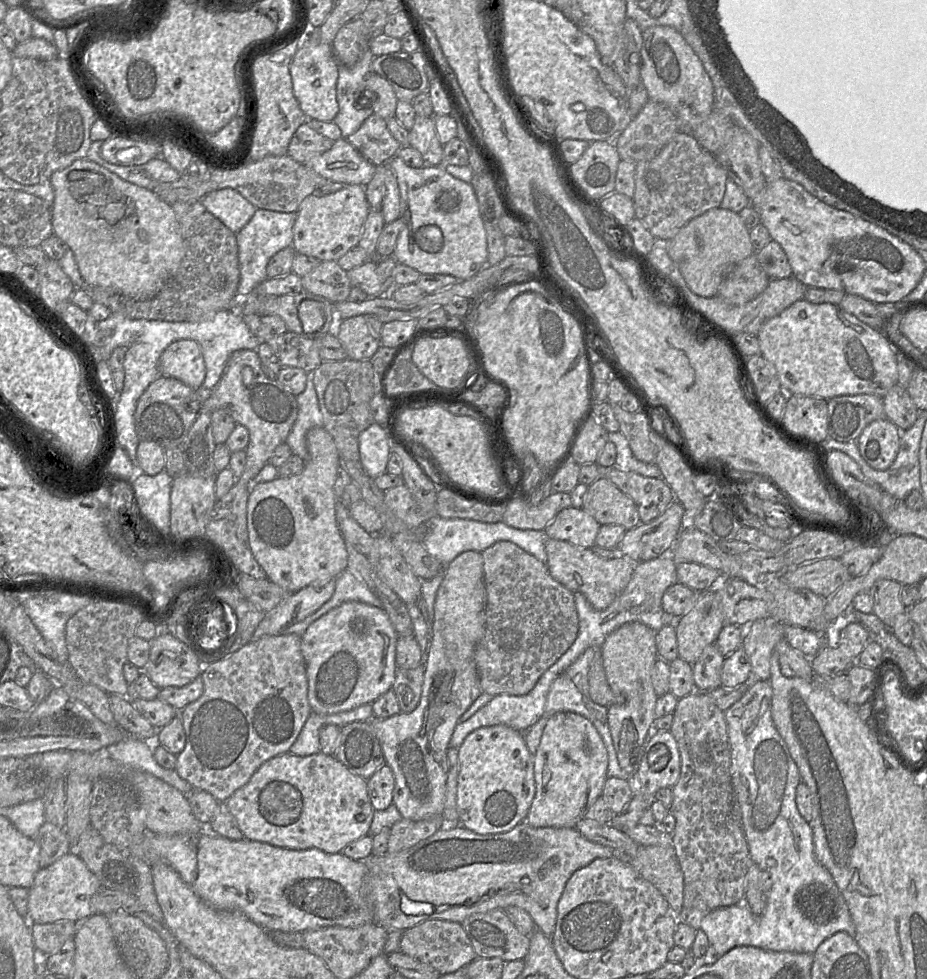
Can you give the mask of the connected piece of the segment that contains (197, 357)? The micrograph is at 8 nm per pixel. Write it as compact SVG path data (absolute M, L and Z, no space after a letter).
M190 339L172 342L160 357L160 375L178 379L194 391L201 391L206 368L198 343Z

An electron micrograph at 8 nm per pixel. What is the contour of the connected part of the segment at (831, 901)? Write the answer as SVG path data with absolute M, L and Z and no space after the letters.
M811 884L799 891L800 910L806 910L811 920L826 925L834 919L837 907L847 905L836 884L827 887L823 884Z

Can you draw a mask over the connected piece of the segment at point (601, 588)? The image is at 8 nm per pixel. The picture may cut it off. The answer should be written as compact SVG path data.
M547 538L545 543L547 568L550 575L573 593L582 593L596 610L607 608L629 583L635 563L626 556L603 559L590 548L579 547L569 542Z

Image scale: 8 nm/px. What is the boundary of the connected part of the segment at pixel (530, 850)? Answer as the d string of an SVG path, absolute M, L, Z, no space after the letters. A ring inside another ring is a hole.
M522 821L512 830L496 834L477 834L462 826L451 829L440 829L434 835L419 842L418 844L398 853L386 853L381 856L371 855L366 861L367 872L362 885L362 898L368 903L373 914L373 923L384 927L386 930L407 930L420 923L429 920L446 920L462 923L467 917L476 913L485 913L494 909L505 909L509 906L516 906L524 909L534 920L537 929L544 935L551 937L555 931L557 906L562 895L565 884L571 875L581 867L586 866L596 858L609 858L614 855L614 850L601 844L592 842L585 838L575 827L544 827L534 828ZM405 900L430 903L433 906L431 914L406 915L401 910L401 903Z

